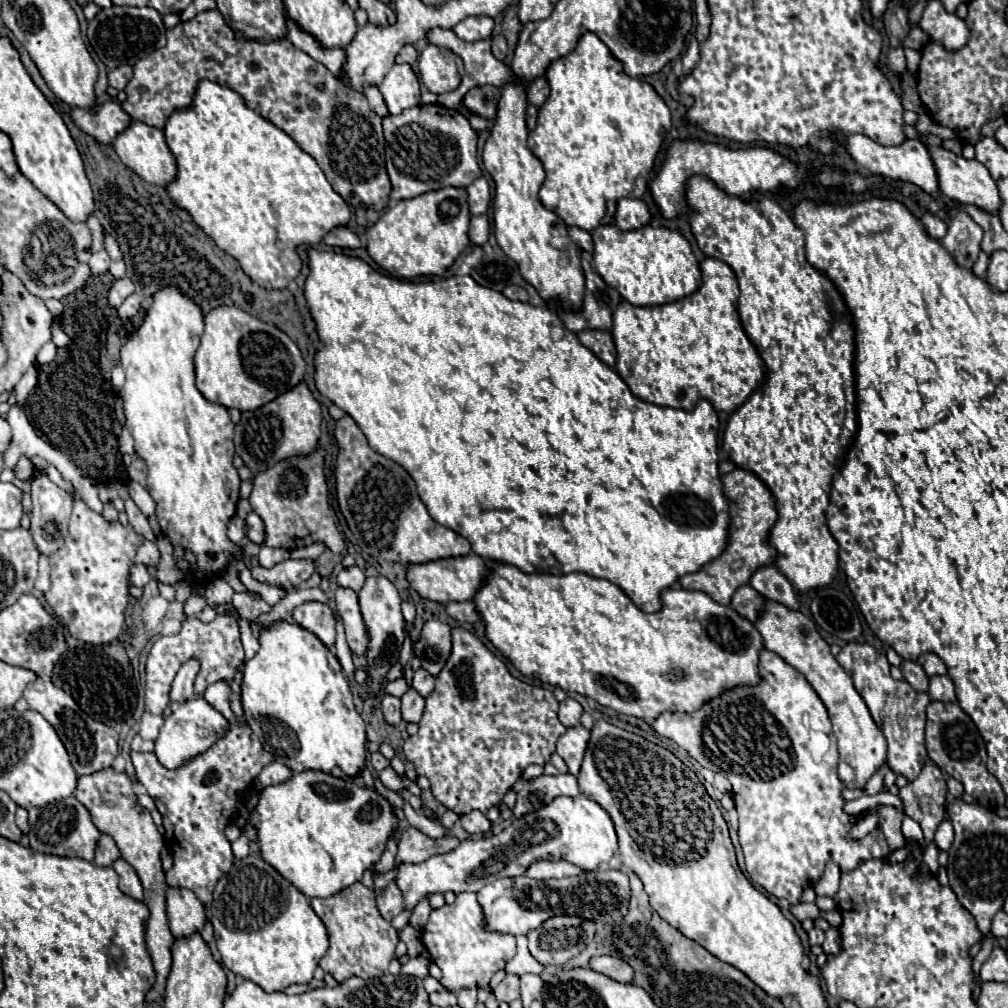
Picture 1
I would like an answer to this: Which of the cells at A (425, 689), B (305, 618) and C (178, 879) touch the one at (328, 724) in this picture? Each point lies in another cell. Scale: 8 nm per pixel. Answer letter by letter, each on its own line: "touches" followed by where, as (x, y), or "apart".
A: apart
B: touches (312, 632)
C: touches (259, 741)

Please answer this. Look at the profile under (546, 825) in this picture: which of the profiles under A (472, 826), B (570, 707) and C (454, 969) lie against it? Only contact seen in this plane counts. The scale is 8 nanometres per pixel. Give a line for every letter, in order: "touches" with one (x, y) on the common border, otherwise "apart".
A: touches (482, 834)
B: apart
C: touches (466, 891)

